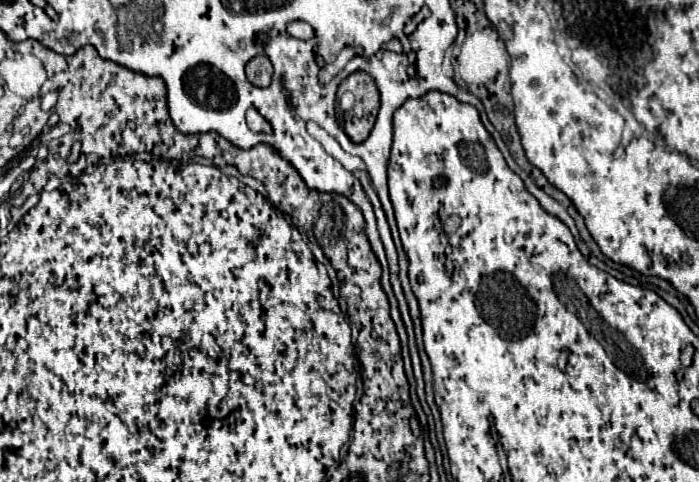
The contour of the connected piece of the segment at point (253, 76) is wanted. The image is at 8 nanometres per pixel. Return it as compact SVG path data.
M257 55L253 57L247 67L245 67L247 79L257 85L257 87L267 87L271 83L271 75L273 75L273 65L271 59L267 55Z

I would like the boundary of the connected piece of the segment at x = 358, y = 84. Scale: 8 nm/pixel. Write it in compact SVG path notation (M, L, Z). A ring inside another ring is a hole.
M357 71L349 75L337 91L337 97L341 97L345 91L351 91L355 95L355 105L343 113L343 129L351 137L351 141L361 143L369 137L377 111L379 111L379 91L371 75L365 71Z

